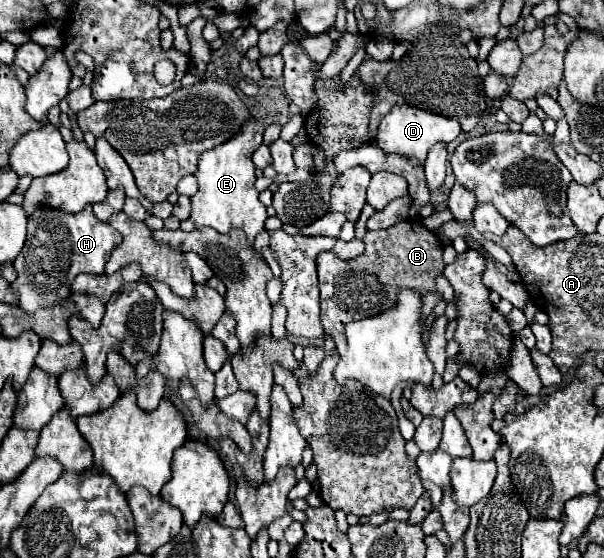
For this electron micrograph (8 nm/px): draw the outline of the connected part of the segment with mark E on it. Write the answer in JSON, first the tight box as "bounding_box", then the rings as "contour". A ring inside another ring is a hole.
{"bounding_box":[191,118,267,244],"contour":[[[249,118],[241,130],[227,140],[225,144],[215,146],[213,150],[207,150],[201,154],[195,170],[197,180],[197,194],[191,198],[191,218],[195,222],[195,228],[215,228],[217,232],[229,232],[233,228],[241,228],[247,234],[249,244],[253,244],[255,236],[263,230],[263,224],[267,220],[267,210],[259,202],[259,192],[255,188],[255,164],[251,160],[251,154],[263,144],[263,122],[257,118]]]}

